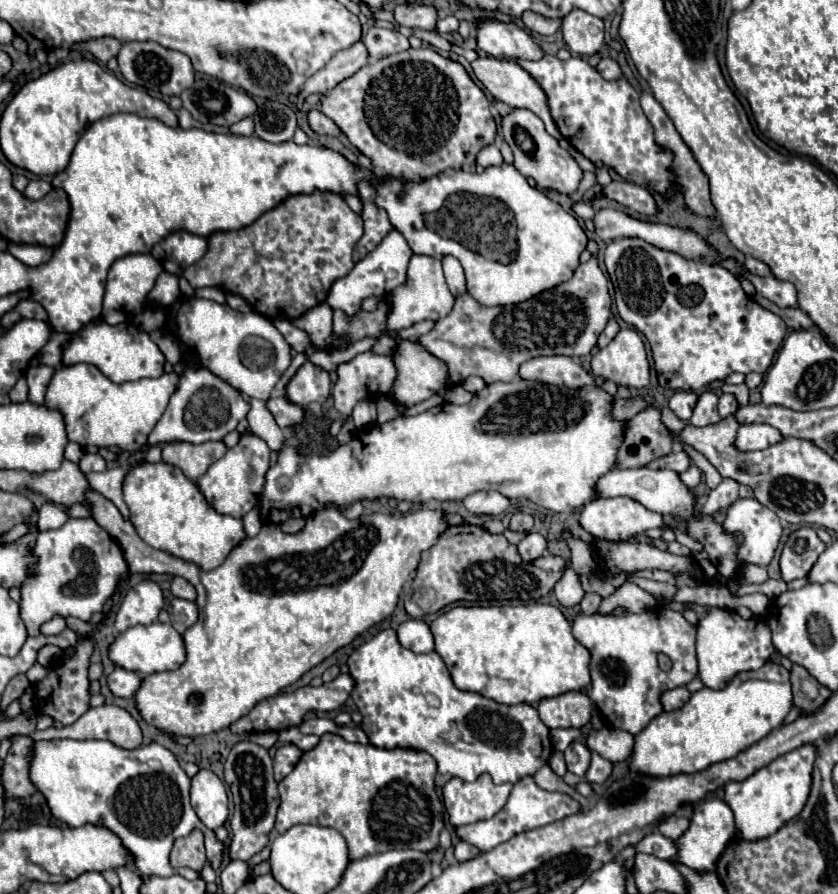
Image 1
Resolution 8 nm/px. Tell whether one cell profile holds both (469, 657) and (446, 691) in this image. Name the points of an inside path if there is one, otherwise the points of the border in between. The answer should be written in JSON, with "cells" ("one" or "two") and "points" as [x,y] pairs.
{"cells":"two","points":[[434,651],[444,661],[454,686],[461,691],[481,694],[500,704],[516,705],[526,703],[533,705]]}

